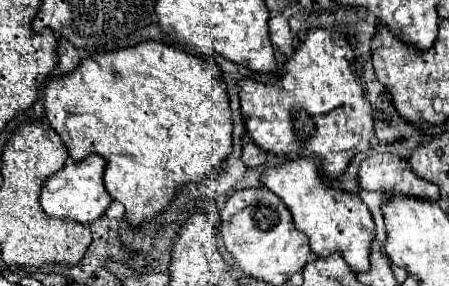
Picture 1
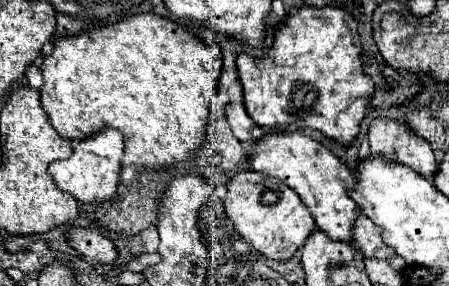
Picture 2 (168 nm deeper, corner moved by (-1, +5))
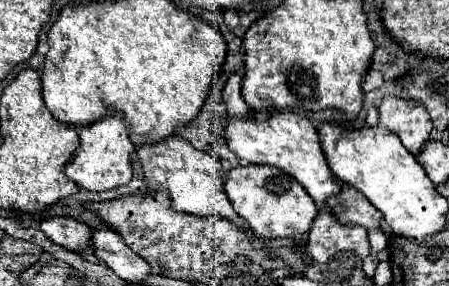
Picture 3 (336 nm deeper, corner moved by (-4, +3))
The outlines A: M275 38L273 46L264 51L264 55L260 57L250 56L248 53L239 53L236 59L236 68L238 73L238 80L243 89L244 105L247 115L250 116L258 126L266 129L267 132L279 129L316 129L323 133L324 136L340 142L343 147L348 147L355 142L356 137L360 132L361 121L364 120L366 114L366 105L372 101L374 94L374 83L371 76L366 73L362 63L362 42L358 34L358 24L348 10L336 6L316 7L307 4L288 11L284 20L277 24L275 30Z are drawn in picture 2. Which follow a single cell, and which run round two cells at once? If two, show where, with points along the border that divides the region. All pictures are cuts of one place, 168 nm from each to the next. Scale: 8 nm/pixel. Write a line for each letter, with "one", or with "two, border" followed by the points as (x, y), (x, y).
A: one

